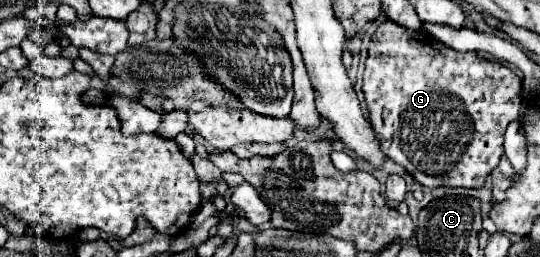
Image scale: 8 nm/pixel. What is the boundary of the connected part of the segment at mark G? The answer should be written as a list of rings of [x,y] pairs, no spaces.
[[[384,21],[372,35],[362,91],[384,153],[428,189],[482,187],[504,155],[504,131],[518,119],[522,103],[522,83],[506,65],[482,59],[478,53],[454,51],[436,41],[424,43],[424,31],[410,31],[392,21]]]

